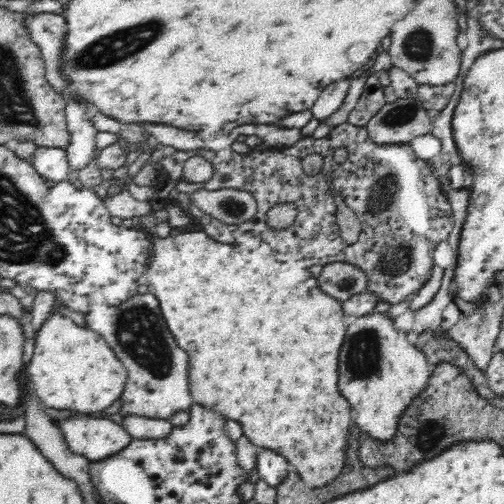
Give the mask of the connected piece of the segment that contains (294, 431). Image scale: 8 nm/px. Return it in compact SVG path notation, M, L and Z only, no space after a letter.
M204 229L182 232L179 234L157 235L157 232L149 232L152 241L151 258L145 270L148 290L160 298L164 316L168 320L168 326L176 334L178 342L184 344L184 348L190 354L190 390L194 395L194 401L206 403L220 413L224 413L228 420L238 420L244 424L245 436L259 447L272 448L284 453L286 458L300 473L303 483L320 486L330 479L338 476L344 466L344 445L348 438L348 430L351 429L350 412L352 403L340 389L340 374L338 374L338 362L340 362L340 350L347 337L348 326L344 324L345 305L344 300L335 298L320 287L318 277L312 274L310 268L298 268L290 260L276 260L274 256L262 254L260 250L246 250L244 244L234 244L234 241L220 241L204 231Z

